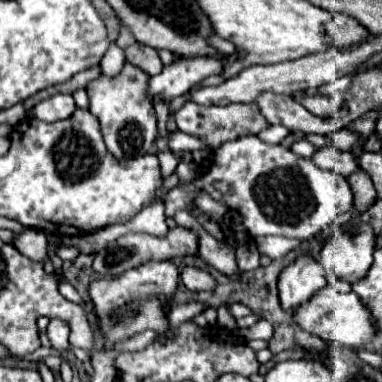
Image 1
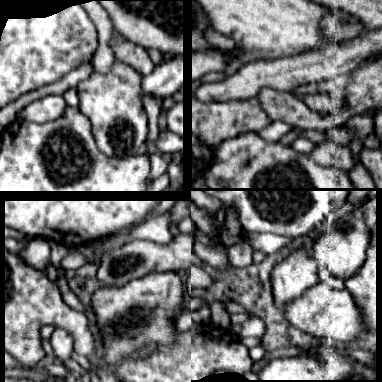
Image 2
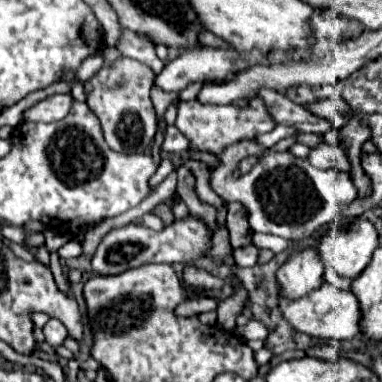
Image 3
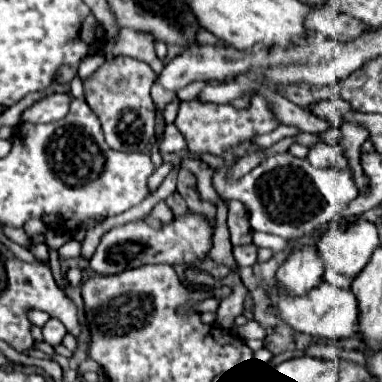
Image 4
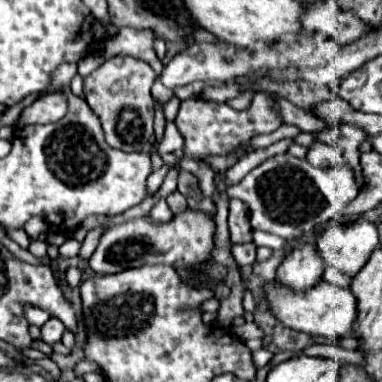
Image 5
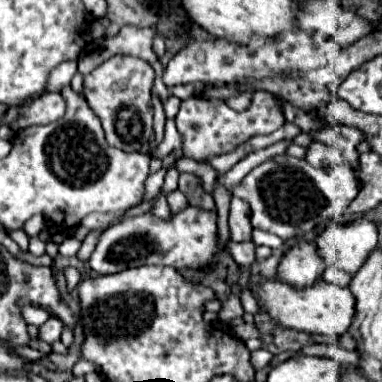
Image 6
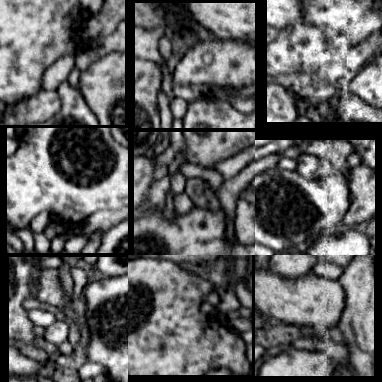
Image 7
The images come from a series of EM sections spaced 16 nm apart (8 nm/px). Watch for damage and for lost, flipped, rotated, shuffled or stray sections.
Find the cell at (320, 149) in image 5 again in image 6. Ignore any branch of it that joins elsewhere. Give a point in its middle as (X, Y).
(320, 155)

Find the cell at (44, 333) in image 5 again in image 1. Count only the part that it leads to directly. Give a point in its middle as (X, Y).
(58, 332)

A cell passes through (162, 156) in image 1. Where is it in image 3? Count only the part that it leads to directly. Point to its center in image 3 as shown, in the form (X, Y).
(166, 168)

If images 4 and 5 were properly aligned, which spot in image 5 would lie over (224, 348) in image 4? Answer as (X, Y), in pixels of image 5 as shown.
(224, 348)

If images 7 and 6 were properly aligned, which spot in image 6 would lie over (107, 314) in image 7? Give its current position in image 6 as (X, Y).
(99, 312)

